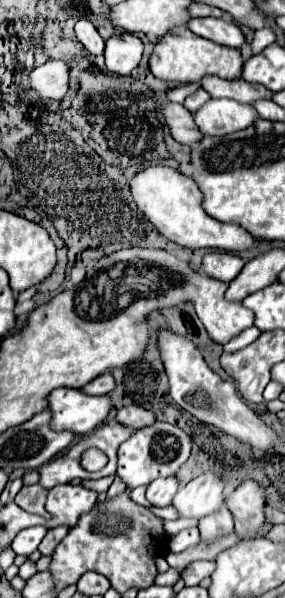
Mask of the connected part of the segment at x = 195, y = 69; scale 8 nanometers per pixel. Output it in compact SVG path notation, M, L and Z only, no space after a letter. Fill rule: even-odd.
M179 26L173 30L173 34L159 38L155 44L153 56L149 60L151 72L161 78L161 80L171 80L171 82L199 82L203 76L219 76L227 80L237 80L241 78L243 70L243 56L237 48L227 48L221 44L215 44L211 40L205 40L197 34L193 34L187 26Z

